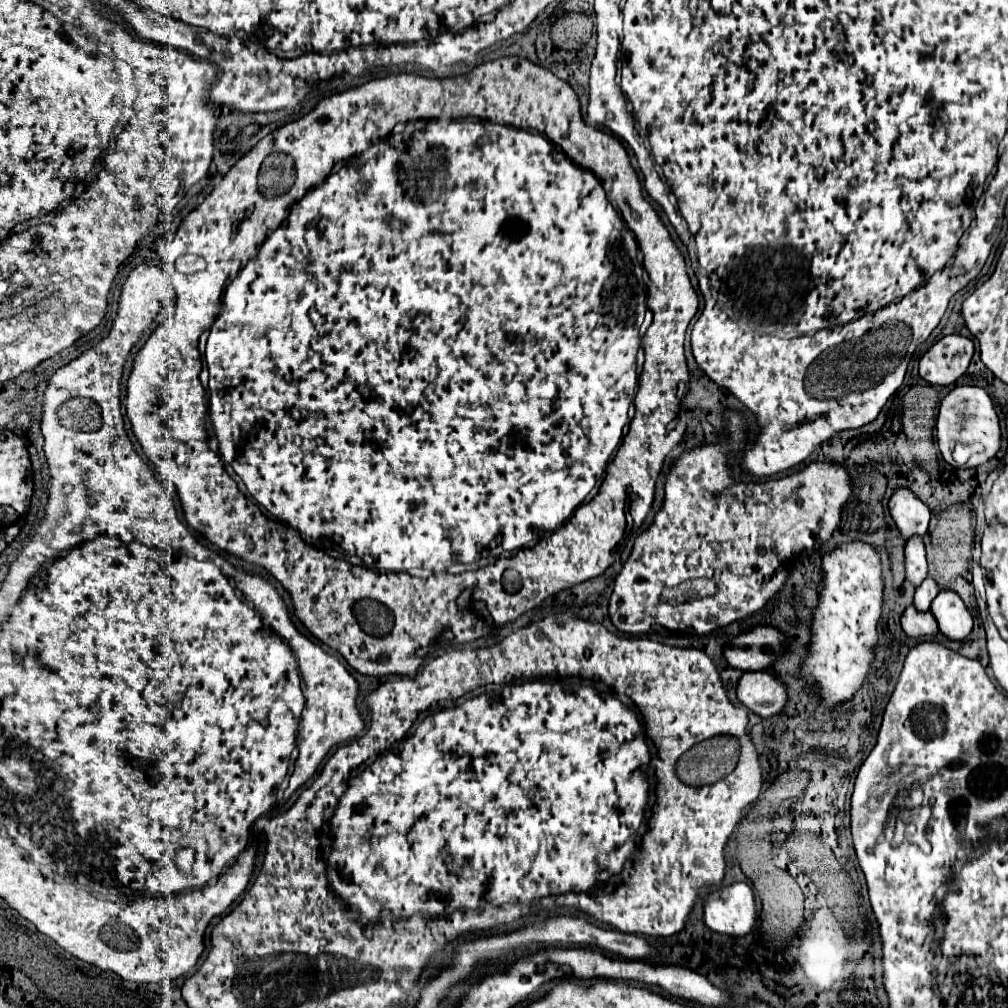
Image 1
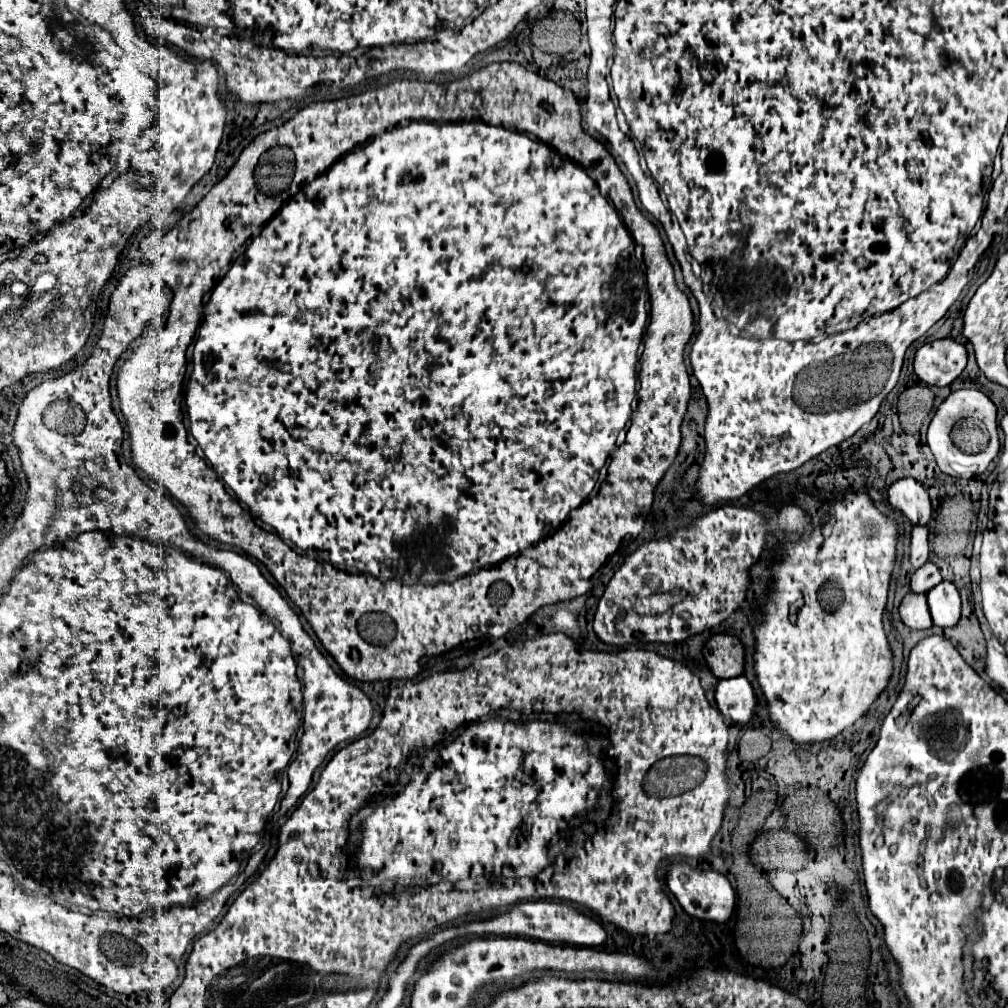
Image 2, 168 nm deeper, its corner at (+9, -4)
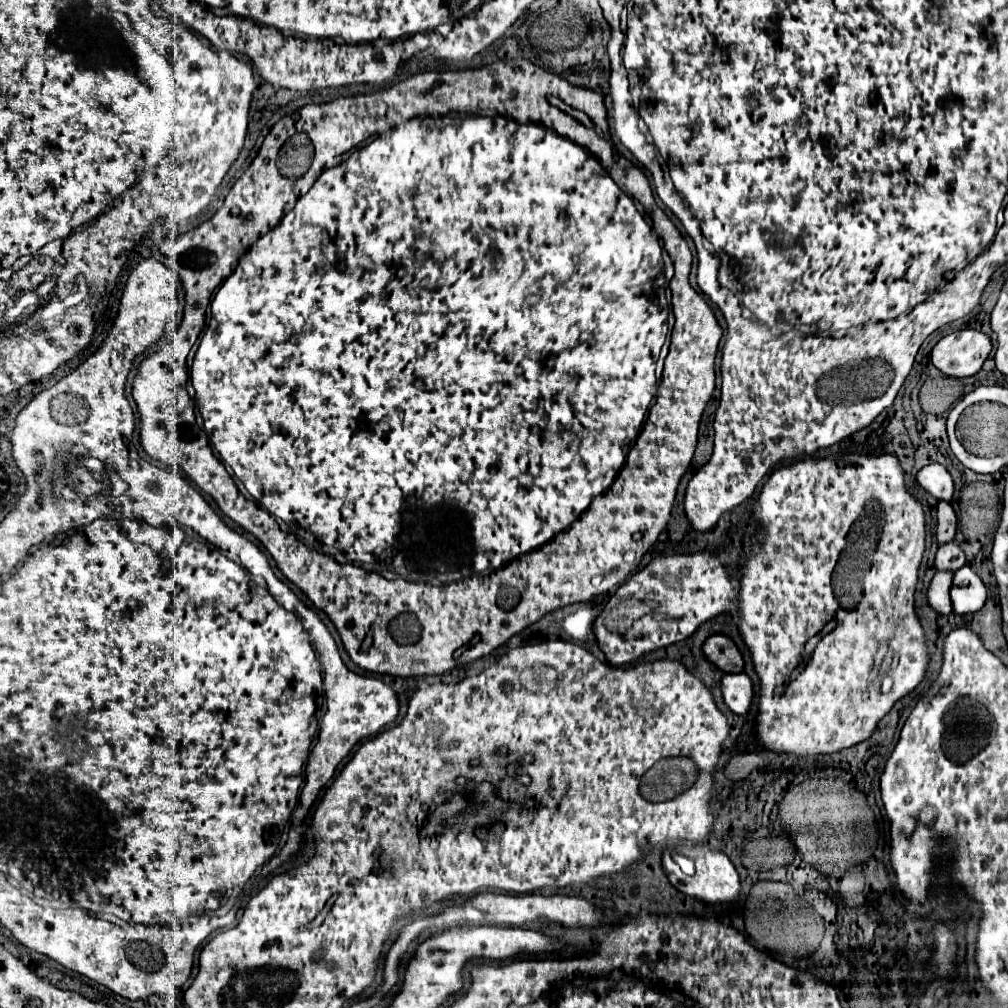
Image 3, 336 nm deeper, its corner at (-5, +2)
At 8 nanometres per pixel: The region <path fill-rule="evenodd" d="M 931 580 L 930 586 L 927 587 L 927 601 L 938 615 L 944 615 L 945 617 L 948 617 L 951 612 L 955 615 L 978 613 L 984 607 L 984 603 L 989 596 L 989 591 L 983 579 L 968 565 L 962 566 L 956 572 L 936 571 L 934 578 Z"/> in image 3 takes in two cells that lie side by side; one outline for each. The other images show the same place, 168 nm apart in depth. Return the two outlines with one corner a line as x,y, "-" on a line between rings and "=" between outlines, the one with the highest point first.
965,565
954,573
950,596
953,614
969,615
978,613
984,607
989,591
980,575
=
936,571
930,586
927,587
927,601
938,615
948,617
953,612
950,590
954,573
953,571

